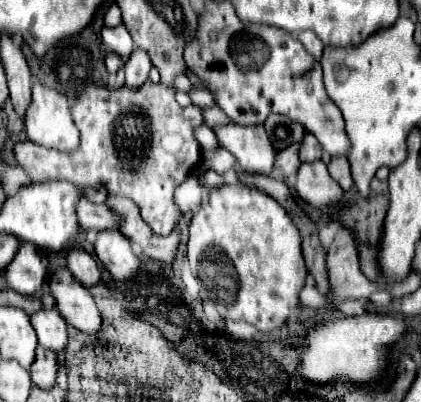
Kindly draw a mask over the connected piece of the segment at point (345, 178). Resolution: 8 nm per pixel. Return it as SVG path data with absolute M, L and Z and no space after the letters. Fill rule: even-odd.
M332 157L332 161L328 163L328 171L330 171L332 179L336 179L344 191L348 191L354 185L352 173L350 173L350 163L346 157Z

